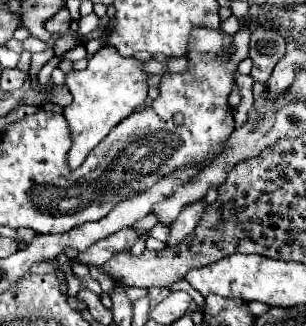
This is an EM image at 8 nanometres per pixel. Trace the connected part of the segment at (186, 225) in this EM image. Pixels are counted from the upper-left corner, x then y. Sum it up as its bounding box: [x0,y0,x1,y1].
[167,199,207,245]

